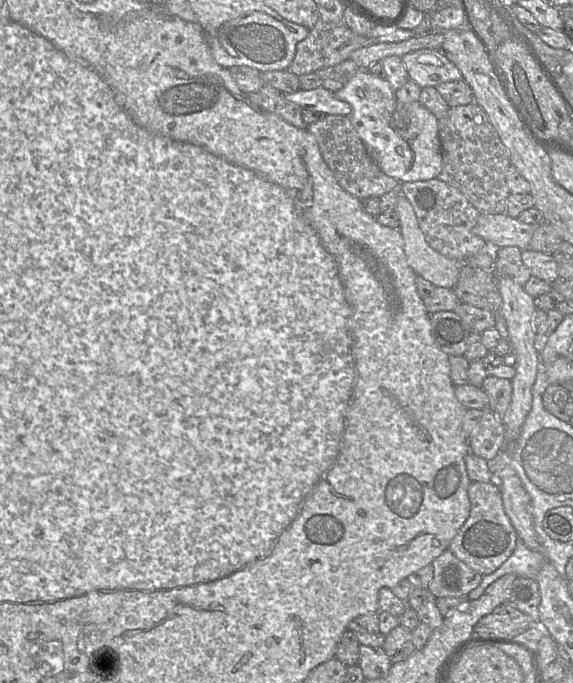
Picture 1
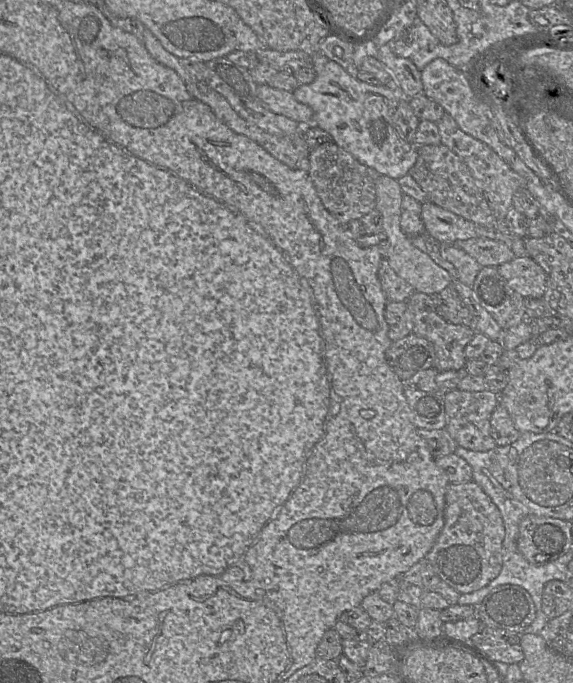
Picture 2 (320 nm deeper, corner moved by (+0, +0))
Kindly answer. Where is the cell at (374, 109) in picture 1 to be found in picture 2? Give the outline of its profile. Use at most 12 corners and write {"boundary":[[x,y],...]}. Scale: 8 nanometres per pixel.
{"boundary":[[315,54],[292,93],[313,124],[395,180],[418,147],[392,120],[399,92]]}

